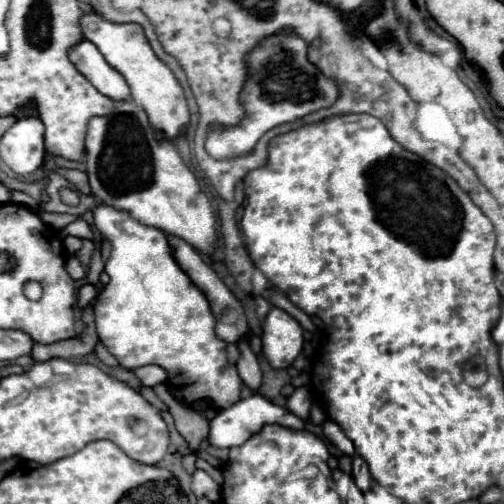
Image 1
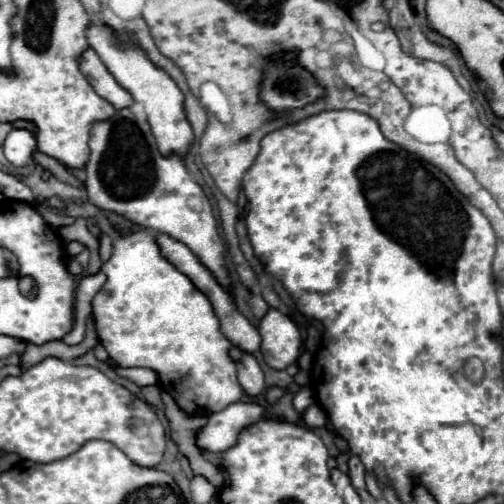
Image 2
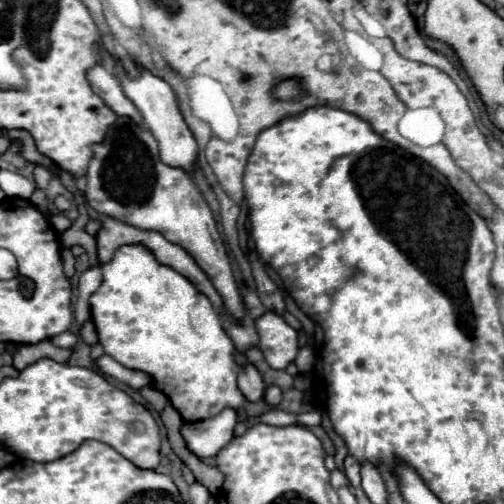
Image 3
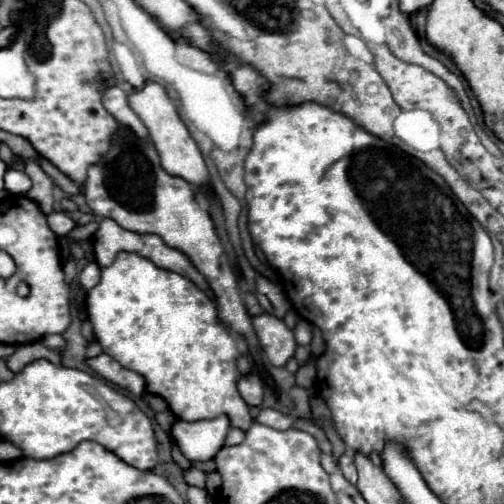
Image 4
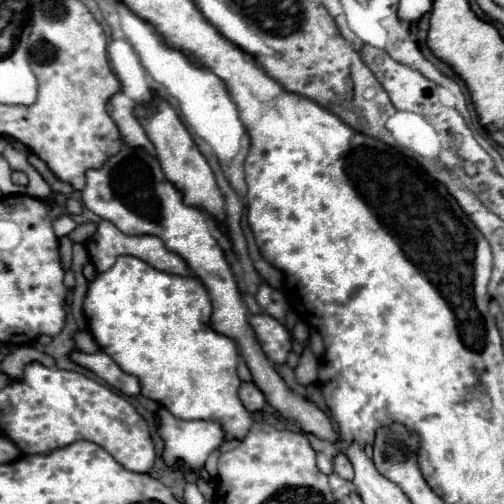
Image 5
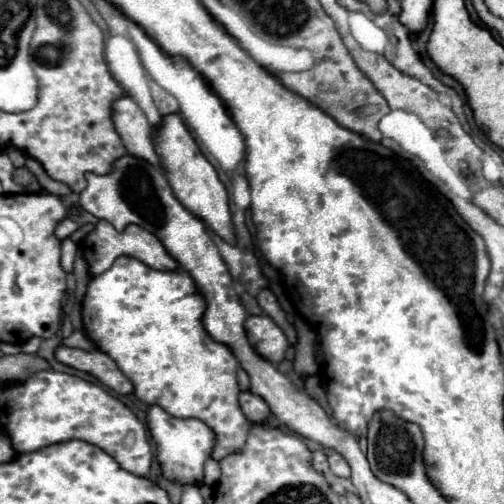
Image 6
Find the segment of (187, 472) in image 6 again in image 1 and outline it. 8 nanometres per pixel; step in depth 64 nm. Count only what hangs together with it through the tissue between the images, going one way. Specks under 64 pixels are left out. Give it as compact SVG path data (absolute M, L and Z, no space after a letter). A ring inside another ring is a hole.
M252 394L246 400L238 400L236 404L232 404L226 410L218 410L218 414L210 420L210 434L208 434L208 442L214 448L232 448L232 446L240 446L244 444L244 440L248 440L248 436L252 436L254 432L258 432L264 424L282 424L294 430L304 428L304 420L300 420L298 416L294 416L292 412L272 404L270 400L266 400L260 394Z

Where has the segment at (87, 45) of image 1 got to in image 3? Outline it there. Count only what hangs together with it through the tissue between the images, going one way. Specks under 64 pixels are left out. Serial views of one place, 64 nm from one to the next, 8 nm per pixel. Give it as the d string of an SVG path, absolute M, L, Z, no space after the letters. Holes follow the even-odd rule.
M96 66L88 70L88 80L92 84L92 90L104 100L104 104L116 114L116 116L128 116L132 122L140 124L138 110L134 104L124 96L124 90L114 74L110 74L104 66Z

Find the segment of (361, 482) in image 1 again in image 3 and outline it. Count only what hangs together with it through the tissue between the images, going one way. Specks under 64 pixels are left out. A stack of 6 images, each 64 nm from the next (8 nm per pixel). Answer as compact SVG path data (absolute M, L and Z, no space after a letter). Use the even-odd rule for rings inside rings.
M350 454L344 460L344 474L346 474L346 478L350 480L350 484L354 488L360 486L360 462L354 456L350 456Z

